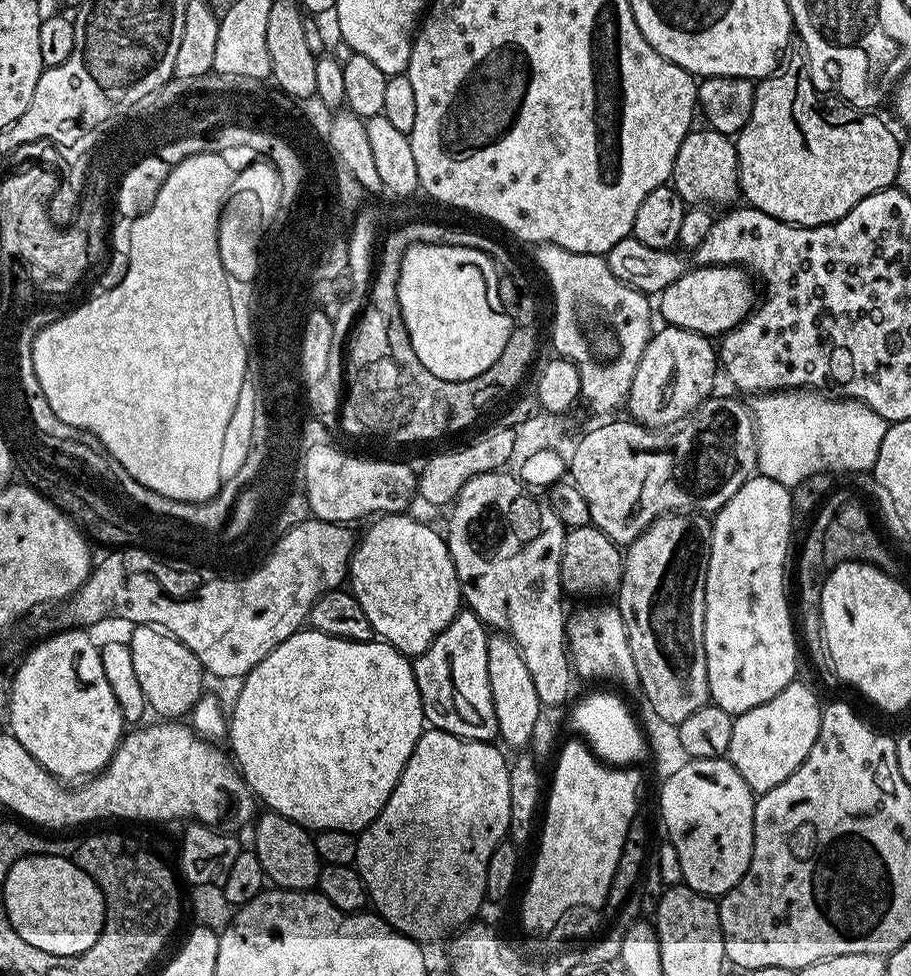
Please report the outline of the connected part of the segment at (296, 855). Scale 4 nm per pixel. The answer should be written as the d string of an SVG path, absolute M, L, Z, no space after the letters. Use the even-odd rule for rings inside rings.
M268 810L255 821L256 845L254 851L258 862L262 862L262 870L269 881L272 880L277 889L302 892L317 887L320 879L321 862L313 833L290 818Z

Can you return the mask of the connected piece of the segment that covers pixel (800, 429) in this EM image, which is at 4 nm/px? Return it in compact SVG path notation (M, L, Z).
M820 390L765 392L751 397L756 424L756 467L759 475L774 478L790 490L819 472L871 473L889 421L860 400L837 398Z

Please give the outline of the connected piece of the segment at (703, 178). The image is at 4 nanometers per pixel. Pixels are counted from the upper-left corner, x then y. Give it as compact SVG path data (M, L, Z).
M707 126L693 127L686 138L682 138L682 146L678 146L678 158L674 158L670 184L688 206L735 205L741 191L738 154L733 137L724 136Z

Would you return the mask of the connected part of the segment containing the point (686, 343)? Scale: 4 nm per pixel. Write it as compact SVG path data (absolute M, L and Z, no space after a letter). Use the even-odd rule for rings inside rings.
M662 328L661 332L653 331L648 339L626 401L627 415L645 428L665 429L679 424L713 395L716 372L718 376L718 352L709 337L681 328Z

